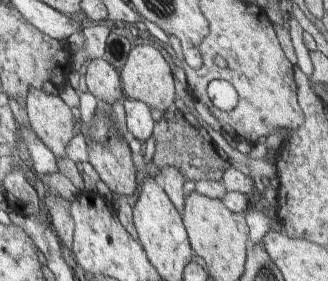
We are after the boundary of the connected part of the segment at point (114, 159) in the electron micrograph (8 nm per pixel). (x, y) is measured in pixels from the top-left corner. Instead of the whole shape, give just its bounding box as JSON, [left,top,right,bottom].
[88,129,139,242]

